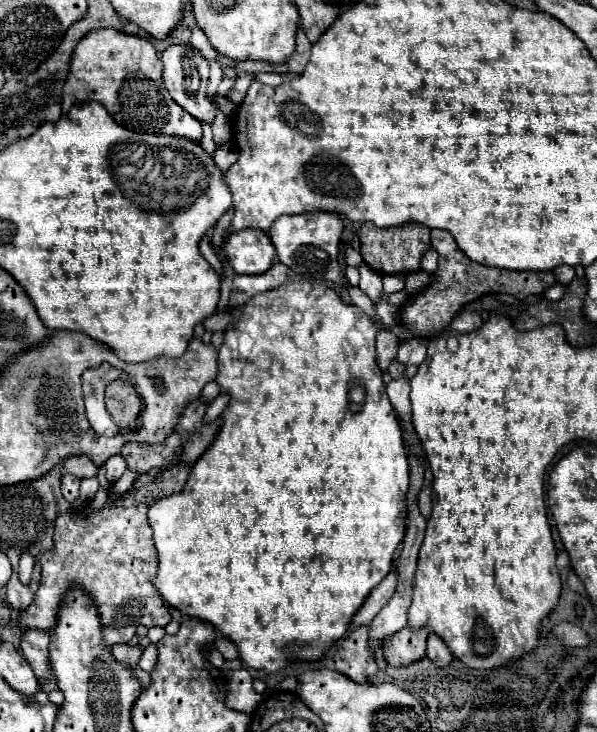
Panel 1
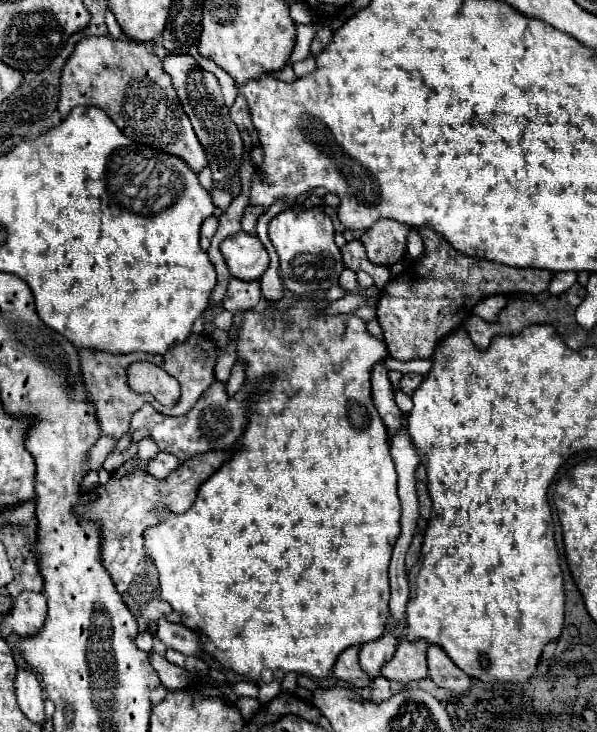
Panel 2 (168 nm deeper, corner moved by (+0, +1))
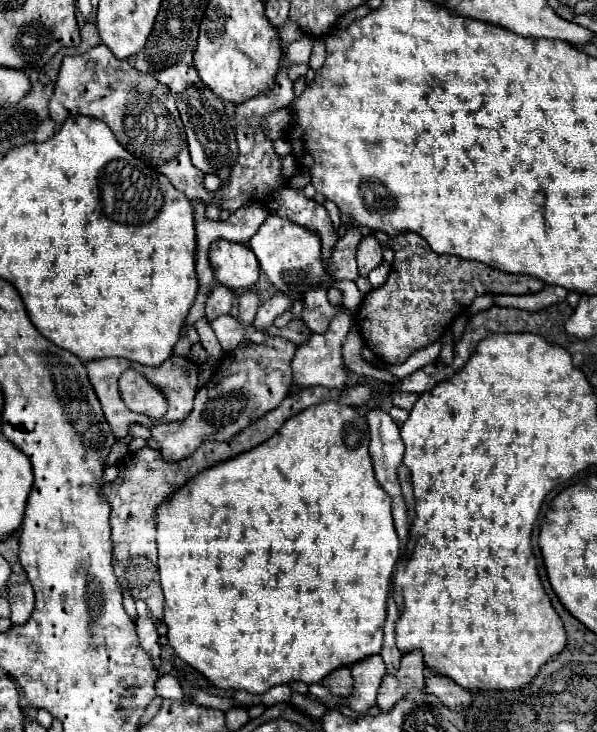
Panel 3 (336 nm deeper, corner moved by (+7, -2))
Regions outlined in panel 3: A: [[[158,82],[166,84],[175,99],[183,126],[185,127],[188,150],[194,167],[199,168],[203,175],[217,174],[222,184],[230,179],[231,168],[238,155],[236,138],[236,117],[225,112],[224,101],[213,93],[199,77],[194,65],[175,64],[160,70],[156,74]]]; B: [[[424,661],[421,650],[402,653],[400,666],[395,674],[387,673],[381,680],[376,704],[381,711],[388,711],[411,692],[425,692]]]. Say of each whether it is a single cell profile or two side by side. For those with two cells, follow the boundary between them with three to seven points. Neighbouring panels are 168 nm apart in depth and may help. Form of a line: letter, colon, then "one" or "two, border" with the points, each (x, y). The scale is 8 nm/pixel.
A: one
B: one

